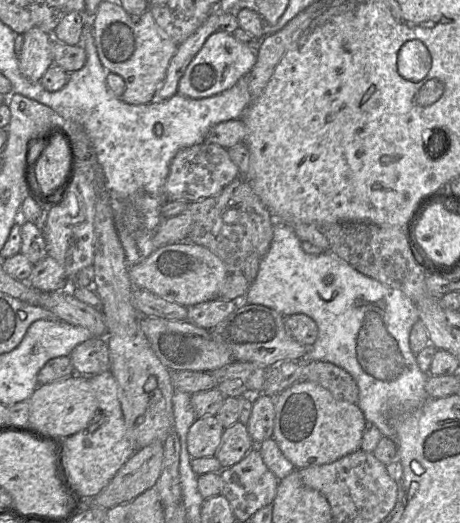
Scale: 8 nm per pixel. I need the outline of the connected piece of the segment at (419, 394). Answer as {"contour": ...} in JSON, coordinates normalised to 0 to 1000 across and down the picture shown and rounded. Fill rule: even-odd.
{"contour":[[[596,424],[585,480],[565,493],[561,524],[520,579],[574,583],[615,604],[654,598],[678,608],[691,625],[691,644],[670,665],[667,688],[717,692],[754,709],[780,742],[776,774],[796,807],[817,813],[830,834],[859,847],[859,801],[900,788],[933,763],[924,734],[935,715],[915,709],[889,656],[891,633],[911,614],[904,585],[870,554],[778,520],[722,482],[702,480],[691,488],[665,484],[628,426]]]}

